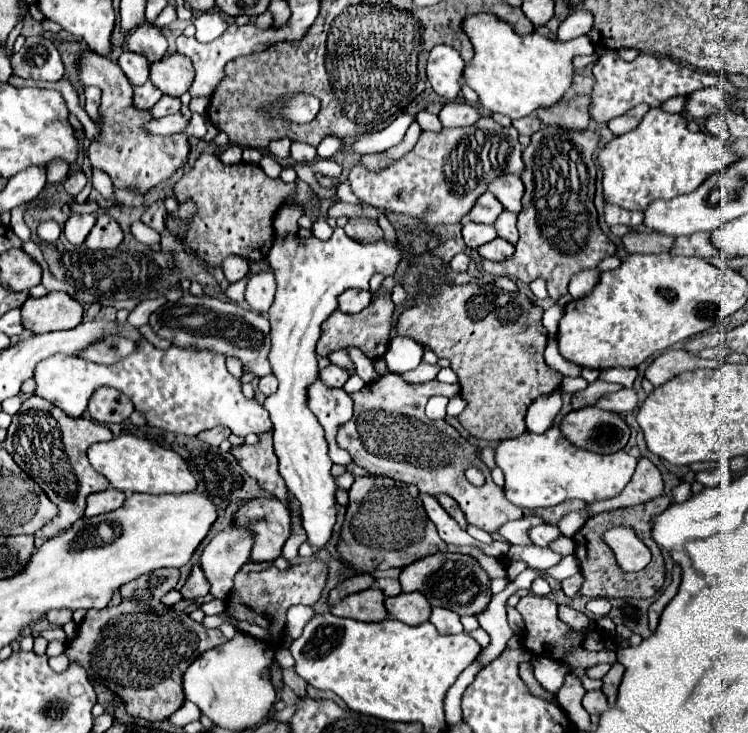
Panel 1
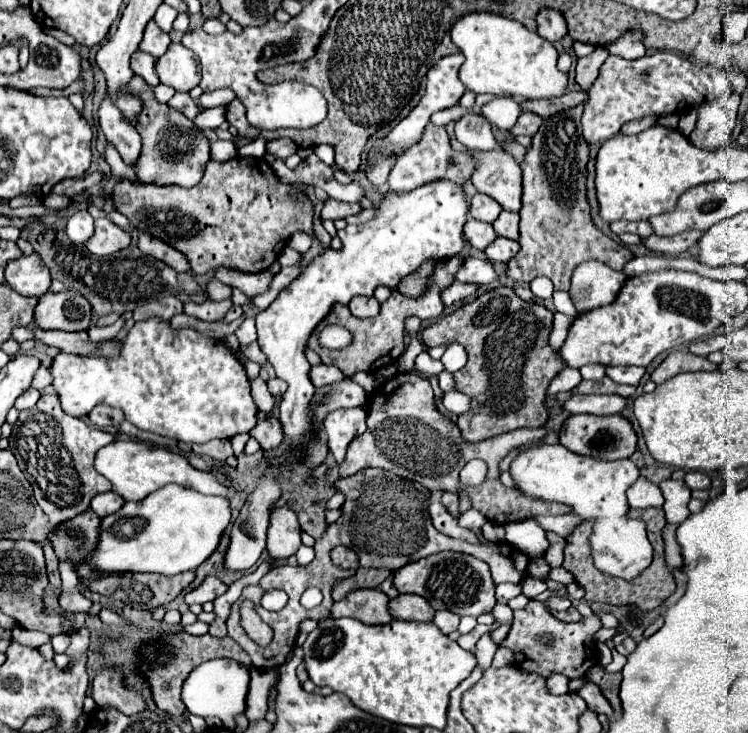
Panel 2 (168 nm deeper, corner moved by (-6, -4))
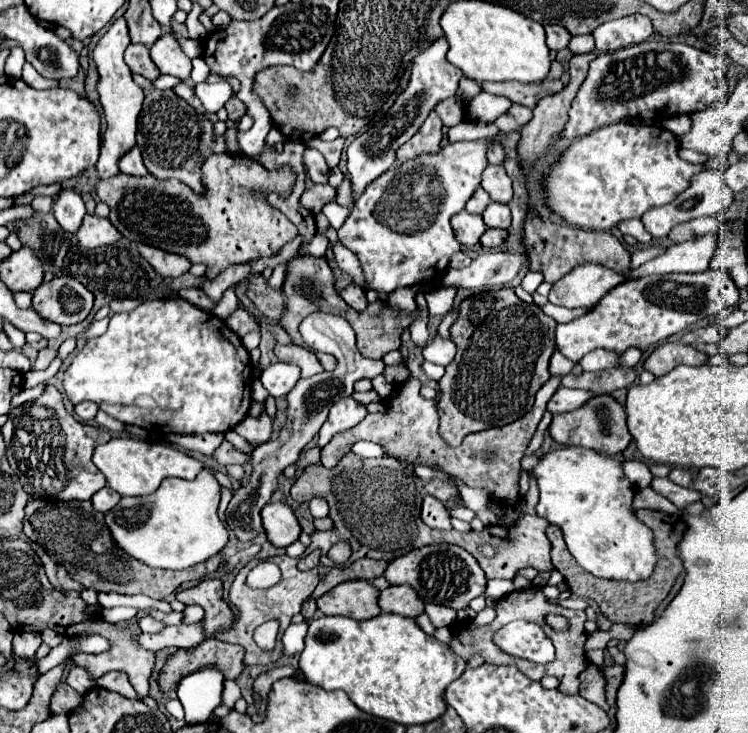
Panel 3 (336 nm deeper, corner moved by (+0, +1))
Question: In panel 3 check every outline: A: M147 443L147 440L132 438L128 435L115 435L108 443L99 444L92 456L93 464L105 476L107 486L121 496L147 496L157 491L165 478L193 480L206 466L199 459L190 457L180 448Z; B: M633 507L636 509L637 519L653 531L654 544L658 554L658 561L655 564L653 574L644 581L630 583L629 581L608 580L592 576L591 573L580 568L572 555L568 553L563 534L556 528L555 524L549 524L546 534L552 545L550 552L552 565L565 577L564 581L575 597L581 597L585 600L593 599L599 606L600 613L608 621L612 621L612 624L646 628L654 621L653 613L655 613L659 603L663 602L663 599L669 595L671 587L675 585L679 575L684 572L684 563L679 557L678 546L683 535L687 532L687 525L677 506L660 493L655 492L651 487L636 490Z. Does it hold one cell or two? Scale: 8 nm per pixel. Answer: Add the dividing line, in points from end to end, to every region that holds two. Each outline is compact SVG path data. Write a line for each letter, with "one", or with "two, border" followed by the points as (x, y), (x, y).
A: one
B: two, border (636, 510), (638, 508), (647, 508), (668, 514), (681, 514)

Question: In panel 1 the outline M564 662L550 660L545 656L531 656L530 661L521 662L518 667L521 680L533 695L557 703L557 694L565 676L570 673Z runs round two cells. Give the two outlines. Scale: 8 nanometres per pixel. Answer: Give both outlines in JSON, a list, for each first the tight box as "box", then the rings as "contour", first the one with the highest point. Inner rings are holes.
[{"box":[530,656,570,697],"contour":[[[531,656],[530,661],[533,665],[535,679],[537,679],[539,685],[557,697],[565,676],[570,673],[569,666],[566,666],[562,661],[550,660],[545,656]]]},{"box":[518,661,558,705],"contour":[[[531,661],[521,662],[518,667],[521,680],[527,688],[533,693],[533,695],[538,696],[539,698],[547,699],[549,702],[554,702],[555,705],[558,705],[557,698],[553,694],[547,692],[539,685],[537,679],[535,679],[534,669]]]}]

